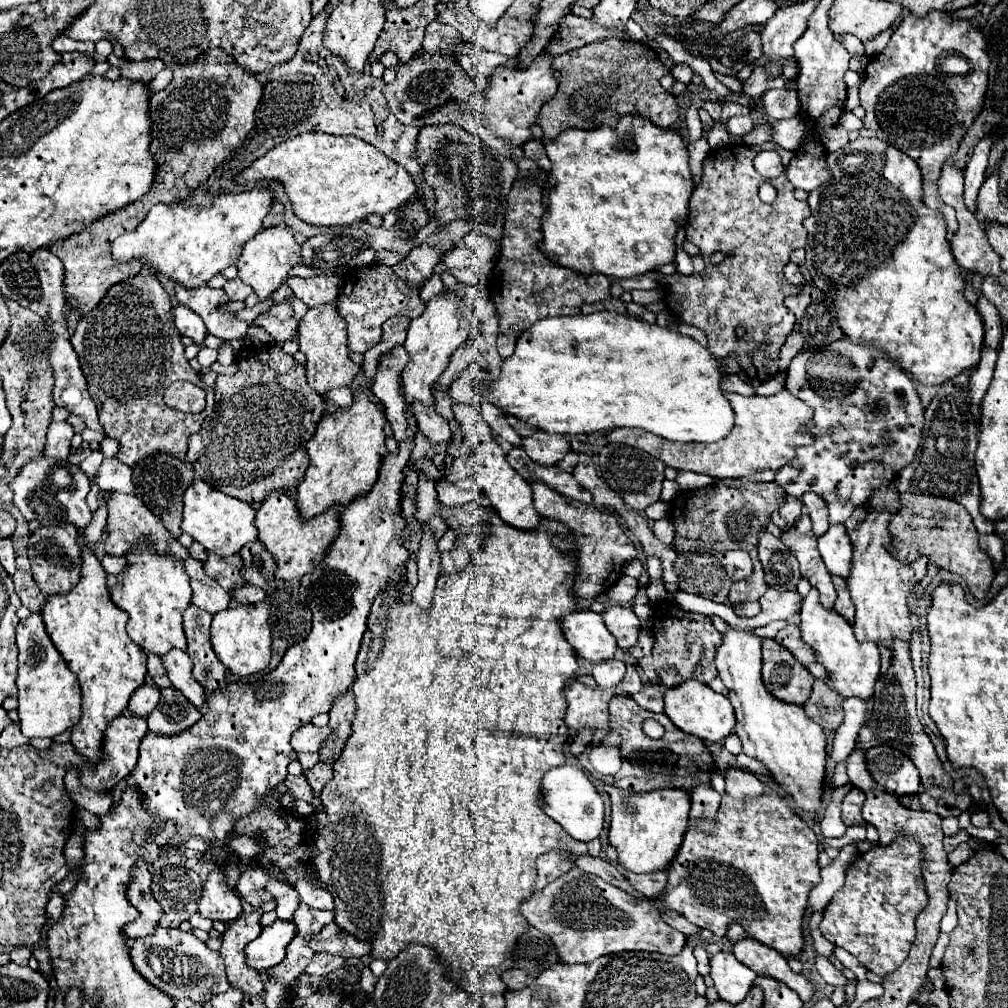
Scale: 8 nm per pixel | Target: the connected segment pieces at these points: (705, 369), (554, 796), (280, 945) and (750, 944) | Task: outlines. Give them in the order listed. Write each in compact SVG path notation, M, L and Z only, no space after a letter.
M594 312L594 314L580 314L580 316L552 316L552 318L544 318L536 324L532 324L528 330L524 330L518 340L516 340L516 350L512 356L508 356L502 366L500 366L500 376L496 380L490 382L488 388L482 390L484 398L498 406L504 414L516 416L518 420L540 428L544 432L554 432L554 434L592 434L592 432L608 432L614 428L640 428L646 432L652 432L656 436L662 436L666 440L674 440L674 442L704 442L704 444L712 444L722 440L724 436L728 436L728 432L734 426L734 412L732 406L728 404L728 400L724 398L722 390L720 390L720 380L722 380L724 372L720 362L708 352L708 348L700 346L696 340L692 340L690 336L682 336L680 332L674 332L670 328L662 328L658 324L648 324L640 318L630 318L624 314L616 314L616 312Z
M562 764L544 774L544 780L540 780L542 790L542 810L558 822L574 840L578 842L590 842L600 836L602 822L604 822L604 800L596 792L590 778L572 764Z
M276 920L270 926L264 926L260 936L246 946L246 964L256 972L274 968L284 960L284 950L288 942L296 936L294 922Z
M742 938L742 940L734 942L732 954L742 964L746 964L750 970L754 970L756 974L766 974L766 976L772 976L772 978L784 982L788 988L792 988L800 996L802 1002L812 1000L812 996L814 996L812 984L802 974L794 974L788 968L786 958L780 952L776 952L774 948L764 946L754 938Z

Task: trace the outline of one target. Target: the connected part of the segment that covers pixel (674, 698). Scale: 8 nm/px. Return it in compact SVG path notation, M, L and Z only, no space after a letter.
M688 680L684 684L678 684L676 688L666 690L664 692L664 714L682 732L694 734L694 736L708 740L708 742L724 740L736 724L736 716L734 716L734 710L732 710L728 696L716 694L714 690L710 690L706 684L700 684L698 680Z

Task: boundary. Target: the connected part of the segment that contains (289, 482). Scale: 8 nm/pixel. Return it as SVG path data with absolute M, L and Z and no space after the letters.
M274 346L262 350L244 348L244 354L248 356L242 362L238 362L238 372L234 376L218 376L214 384L214 394L216 394L214 412L212 416L208 416L208 420L204 420L200 432L188 440L186 458L200 480L204 480L212 488L228 496L258 506L274 490L294 494L300 480L304 480L304 472L308 468L304 442L312 438L312 434L316 432L316 426L324 416L326 402L320 394L316 394L308 386L304 366L296 364L294 358L284 354L282 350Z

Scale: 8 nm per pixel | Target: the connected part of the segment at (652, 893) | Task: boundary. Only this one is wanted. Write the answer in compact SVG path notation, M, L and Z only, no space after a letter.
M652 872L652 874L628 874L628 882L648 898L660 898L668 884L668 874L666 872Z

